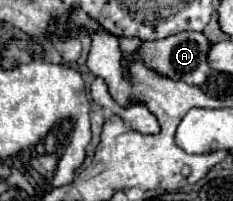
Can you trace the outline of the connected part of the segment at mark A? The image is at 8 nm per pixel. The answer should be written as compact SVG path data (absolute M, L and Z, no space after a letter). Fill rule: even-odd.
M185 31L177 35L169 35L161 41L143 41L139 49L139 59L149 65L149 69L169 77L169 79L181 79L189 85L203 85L207 77L211 75L211 67L207 63L211 43L209 39L199 31Z

